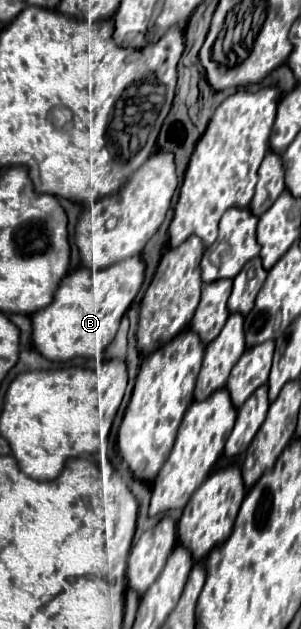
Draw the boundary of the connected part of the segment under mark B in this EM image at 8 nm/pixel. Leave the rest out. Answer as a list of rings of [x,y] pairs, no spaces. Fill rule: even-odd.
[[[129,257],[101,271],[81,267],[69,273],[61,281],[53,303],[31,317],[33,349],[49,361],[69,361],[75,357],[91,359],[101,355],[113,341],[121,317],[139,293],[143,277],[145,263],[141,261],[141,257]]]

